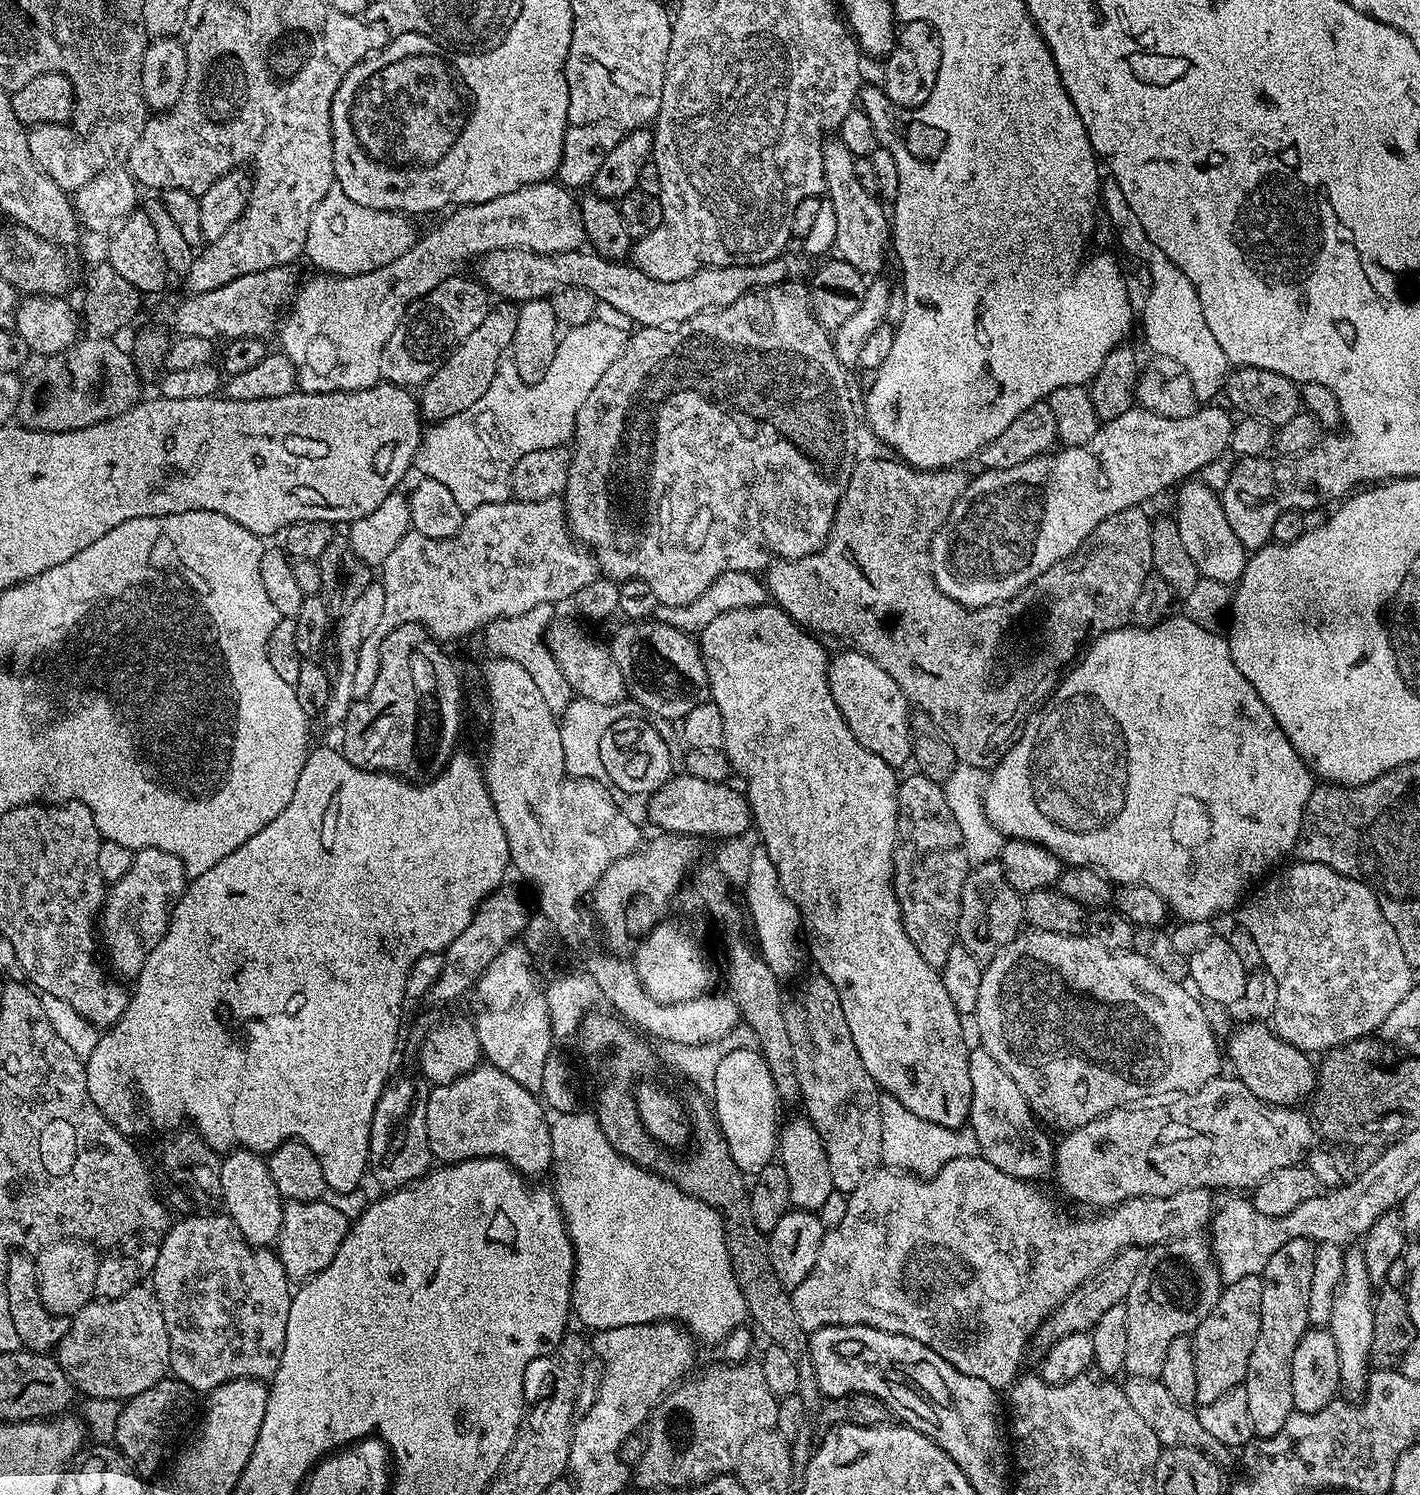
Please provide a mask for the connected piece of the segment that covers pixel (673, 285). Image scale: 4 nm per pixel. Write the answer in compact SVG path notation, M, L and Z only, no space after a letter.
M515 248L494 250L479 257L475 275L489 293L496 295L497 292L500 295L497 297L508 302L547 300L560 288L582 286L582 290L590 290L601 305L609 304L640 328L667 328L703 312L728 308L753 288L769 288L781 283L780 263L775 259L761 264L700 268L686 278L678 278L678 282L662 282L650 278L631 263L607 260L591 250L546 253Z

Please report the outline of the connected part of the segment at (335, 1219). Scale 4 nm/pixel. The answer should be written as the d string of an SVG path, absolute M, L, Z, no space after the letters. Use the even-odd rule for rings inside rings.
M327 1199L311 1200L309 1204L297 1200L285 1203L282 1230L278 1241L278 1255L289 1281L307 1282L312 1276L317 1276L322 1270L326 1270L326 1266L330 1266L330 1262L334 1262L334 1254L338 1254L338 1246L342 1246L342 1242L348 1236L350 1220L344 1217L342 1209L335 1208L334 1205L328 1203Z

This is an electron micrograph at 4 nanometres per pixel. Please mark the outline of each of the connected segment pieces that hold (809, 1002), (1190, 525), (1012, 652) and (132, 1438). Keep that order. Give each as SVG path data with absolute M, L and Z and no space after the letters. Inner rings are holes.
M813 974L809 980L802 981L792 997L785 999L784 1013L796 1055L796 1071L800 1074L803 1111L826 1146L833 1189L850 1194L882 1164L881 1089L870 1078L866 1066L862 1066L858 1046L854 1046L842 1010L840 992L825 976Z
M1200 478L1189 479L1181 483L1179 488L1174 519L1178 534L1182 534L1182 544L1186 546L1190 558L1194 558L1194 566L1205 580L1235 585L1248 564L1249 553L1242 546L1242 542L1238 542L1238 534L1230 530L1230 522L1226 522L1219 495Z
M861 459L853 467L850 482L846 486L844 496L840 499L840 504L836 508L836 517L832 523L832 533L828 535L828 540L824 543L824 547L814 554L803 556L797 560L777 560L769 564L766 569L768 595L774 601L776 607L788 613L800 625L801 629L813 634L819 634L825 641L833 640L834 643L840 644L836 646L839 646L841 649L855 650L866 654L878 666L882 666L882 670L886 670L886 674L890 674L890 678L894 678L894 682L898 682L898 686L904 692L904 697L908 699L909 705L913 709L925 712L939 726L945 738L950 742L950 746L954 750L959 763L969 764L981 770L991 770L996 767L1005 749L1015 741L1022 725L1033 711L1034 705L1032 703L1040 699L1040 701L1043 701L1045 697L1055 692L1056 685L1060 683L1066 672L1065 668L1063 669L1064 664L1076 654L1077 656L1079 655L1080 649L1078 650L1078 648L1085 642L1090 632L1092 633L1089 638L1091 635L1104 635L1105 632L1112 632L1114 629L1125 627L1131 621L1132 607L1142 590L1142 582L1146 582L1146 578L1153 571L1152 520L1150 516L1144 513L1145 509L1143 507L1127 508L1118 514L1110 514L1110 518L1106 518L1092 531L1090 538L1086 538L1086 542L1082 542L1082 546L1075 554L1068 556L1054 566L1050 566L1050 570L1042 573L1032 584L1027 584L1017 596L1011 596L1008 600L1018 620L1020 620L1020 606L1022 606L1022 632L1012 640L1006 634L1014 634L1014 632L982 632L982 626L978 626L978 618L976 616L968 616L968 614L984 614L986 606L967 608L965 604L951 600L940 589L932 573L932 539L936 531L946 522L946 518L950 514L954 502L962 494L962 490L966 490L970 479L969 473L964 473L965 469L960 466L935 470L919 470L901 462L899 459L891 459L864 461Z
M165 1378L150 1386L150 1390L142 1390L142 1394L123 1401L114 1444L137 1474L151 1478L156 1471L161 1471L164 1451L171 1446L172 1439L183 1430L184 1423L192 1416L192 1396L193 1388L175 1378Z

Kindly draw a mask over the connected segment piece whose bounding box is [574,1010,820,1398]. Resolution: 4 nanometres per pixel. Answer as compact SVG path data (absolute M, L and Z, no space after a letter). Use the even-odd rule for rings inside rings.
M591 1010L581 1017L576 1025L574 1042L576 1042L577 1050L580 1051L580 1060L584 1063L584 1068L588 1071L593 1086L596 1087L594 1111L598 1118L598 1126L602 1126L602 1134L606 1134L610 1146L614 1146L614 1150L618 1150L618 1154L622 1154L639 1168L647 1168L649 1172L655 1172L656 1175L663 1176L665 1180L672 1181L687 1196L693 1196L702 1202L706 1202L720 1213L724 1222L724 1237L728 1243L728 1253L734 1270L734 1278L738 1282L738 1290L742 1290L742 1298L746 1298L751 1323L757 1329L760 1327L769 1336L767 1339L771 1343L782 1346L782 1350L790 1350L790 1354L799 1358L799 1395L805 1398L819 1397L820 1387L818 1386L816 1371L812 1365L812 1359L807 1356L809 1333L804 1331L802 1322L798 1322L798 1310L794 1310L791 1291L786 1286L782 1286L782 1282L778 1282L778 1274L774 1274L774 1262L770 1262L770 1246L768 1245L767 1235L762 1230L758 1230L758 1226L754 1226L754 1214L750 1214L749 1181L746 1179L745 1173L737 1167L736 1158L730 1154L727 1135L720 1128L719 1122L716 1121L715 1111L710 1107L709 1101L704 1098L696 1098L692 1108L690 1104L690 1132L694 1137L694 1144L696 1140L696 1153L693 1156L686 1157L685 1160L679 1160L676 1157L679 1155L673 1154L663 1144L652 1139L652 1135L646 1131L644 1122L640 1119L640 1105L634 1092L632 1096L631 1090L628 1089L628 1083L635 1076L644 1076L647 1072L655 1070L656 1064L658 1065L657 1053L654 1051L652 1044L650 1046L643 1040L645 1037L639 1031L624 1023L611 1011L608 1011L609 1013L600 1011Z

